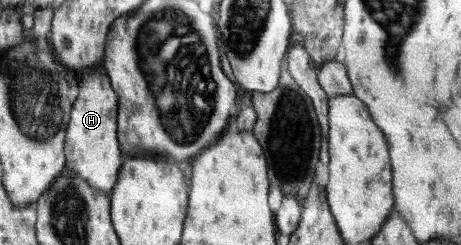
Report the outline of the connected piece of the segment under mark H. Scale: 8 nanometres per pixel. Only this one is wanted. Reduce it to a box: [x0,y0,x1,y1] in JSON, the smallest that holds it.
[64,73,122,196]

